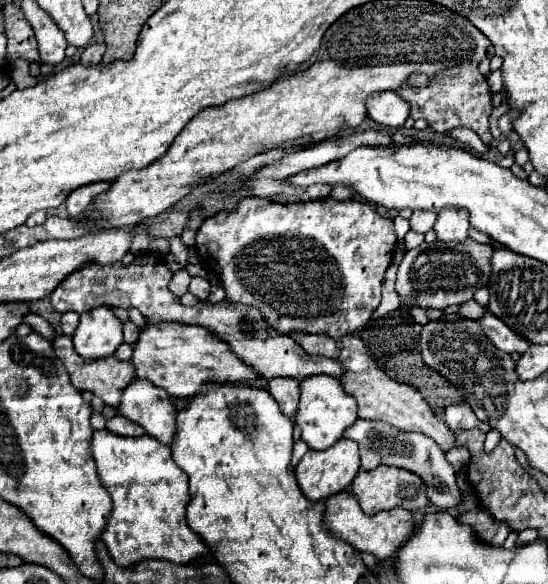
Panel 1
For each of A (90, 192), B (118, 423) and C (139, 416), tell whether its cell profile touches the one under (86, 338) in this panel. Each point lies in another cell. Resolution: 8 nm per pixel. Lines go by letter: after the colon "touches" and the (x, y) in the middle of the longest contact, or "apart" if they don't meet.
A: apart
B: apart
C: apart

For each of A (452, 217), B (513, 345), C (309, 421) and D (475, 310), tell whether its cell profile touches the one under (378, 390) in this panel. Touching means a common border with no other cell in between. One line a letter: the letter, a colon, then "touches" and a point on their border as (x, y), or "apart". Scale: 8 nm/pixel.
A: apart
B: apart
C: touches (351, 396)
D: apart

